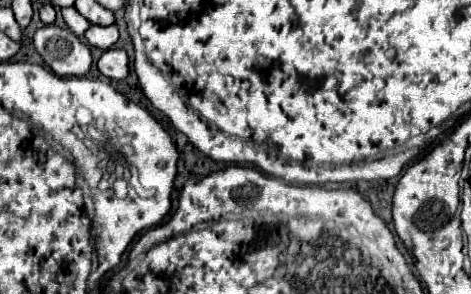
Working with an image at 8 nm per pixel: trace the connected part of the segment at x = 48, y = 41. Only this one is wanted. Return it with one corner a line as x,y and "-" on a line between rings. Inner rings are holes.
42,26
34,34
34,46
58,76
86,76
90,72
90,50
68,28

